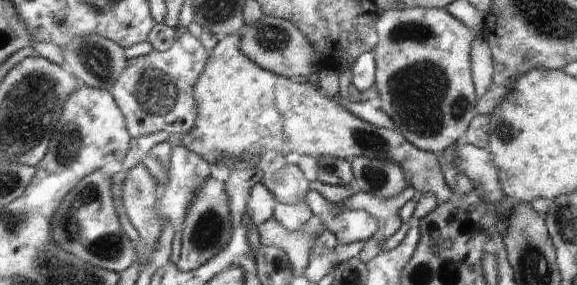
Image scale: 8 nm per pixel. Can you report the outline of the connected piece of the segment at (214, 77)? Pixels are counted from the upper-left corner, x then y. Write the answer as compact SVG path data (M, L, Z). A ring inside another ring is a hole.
M242 30L240 33L221 37L220 42L213 48L210 61L203 70L203 78L199 78L199 90L194 92L198 103L198 121L195 122L195 130L182 136L183 146L192 152L199 153L209 165L217 165L217 160L223 156L223 165L234 168L240 164L231 161L229 156L244 153L264 154L268 150L281 152L285 156L288 152L298 152L300 155L309 155L316 159L321 156L333 156L350 160L357 190L351 185L334 186L323 184L318 180L310 182L308 190L321 194L326 201L334 203L335 208L365 210L367 214L371 214L371 218L377 220L377 231L373 236L383 238L383 244L379 246L380 252L397 248L407 232L412 227L418 227L419 216L429 215L435 206L449 201L455 195L463 196L475 189L471 180L459 170L458 164L455 164L455 150L459 148L459 142L451 144L443 153L437 155L418 150L396 129L378 128L365 122L340 106L334 98L323 95L309 82L279 77L259 64L255 64L242 52L243 34L245 32ZM416 191L422 192L423 195L416 203L415 214L411 216L409 222L404 224L399 219L399 210L405 203L412 200Z

